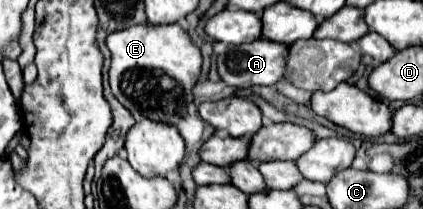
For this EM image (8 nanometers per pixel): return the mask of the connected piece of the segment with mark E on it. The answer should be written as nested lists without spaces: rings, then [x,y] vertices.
[[[133,25],[131,29],[109,33],[107,47],[113,55],[109,85],[121,105],[127,109],[135,107],[143,117],[167,125],[177,125],[187,115],[187,105],[193,101],[193,87],[201,75],[203,57],[201,49],[181,25]]]

